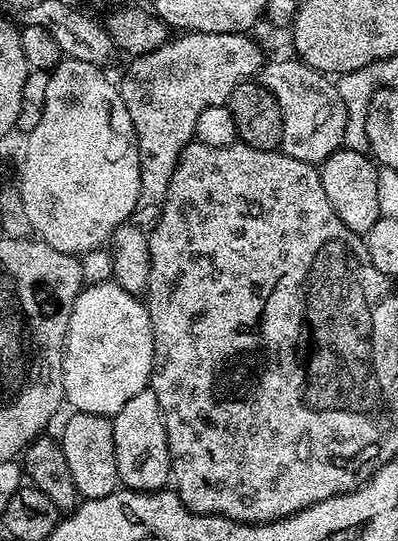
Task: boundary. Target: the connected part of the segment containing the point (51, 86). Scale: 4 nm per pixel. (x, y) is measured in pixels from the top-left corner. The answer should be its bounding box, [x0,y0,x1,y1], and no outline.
[19,58,141,256]

